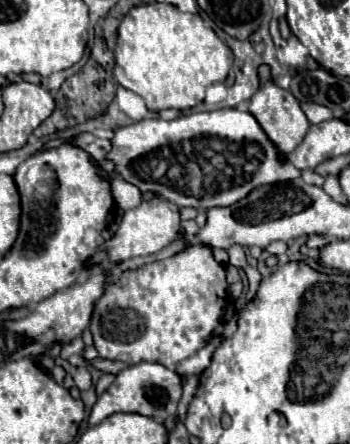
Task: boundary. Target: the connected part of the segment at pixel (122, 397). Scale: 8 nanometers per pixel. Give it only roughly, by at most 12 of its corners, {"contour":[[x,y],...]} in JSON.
{"contour":[[159,363],[119,371],[89,423],[177,413],[181,377]]}

